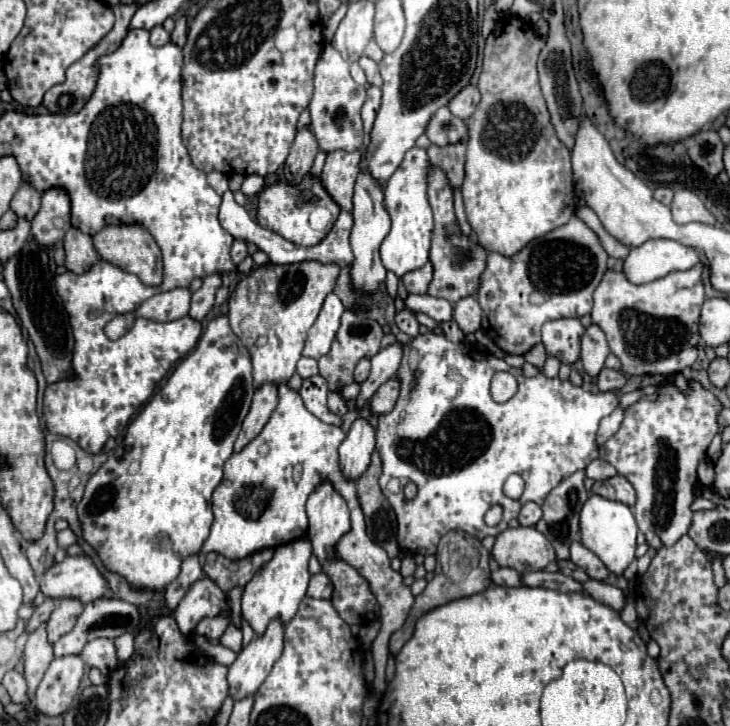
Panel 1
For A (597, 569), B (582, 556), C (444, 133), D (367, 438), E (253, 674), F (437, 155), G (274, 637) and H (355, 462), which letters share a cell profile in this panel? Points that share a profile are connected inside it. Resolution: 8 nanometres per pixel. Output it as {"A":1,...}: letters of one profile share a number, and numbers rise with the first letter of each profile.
{"A":1,"B":1,"C":2,"D":3,"E":4,"F":5,"G":4,"H":3}

